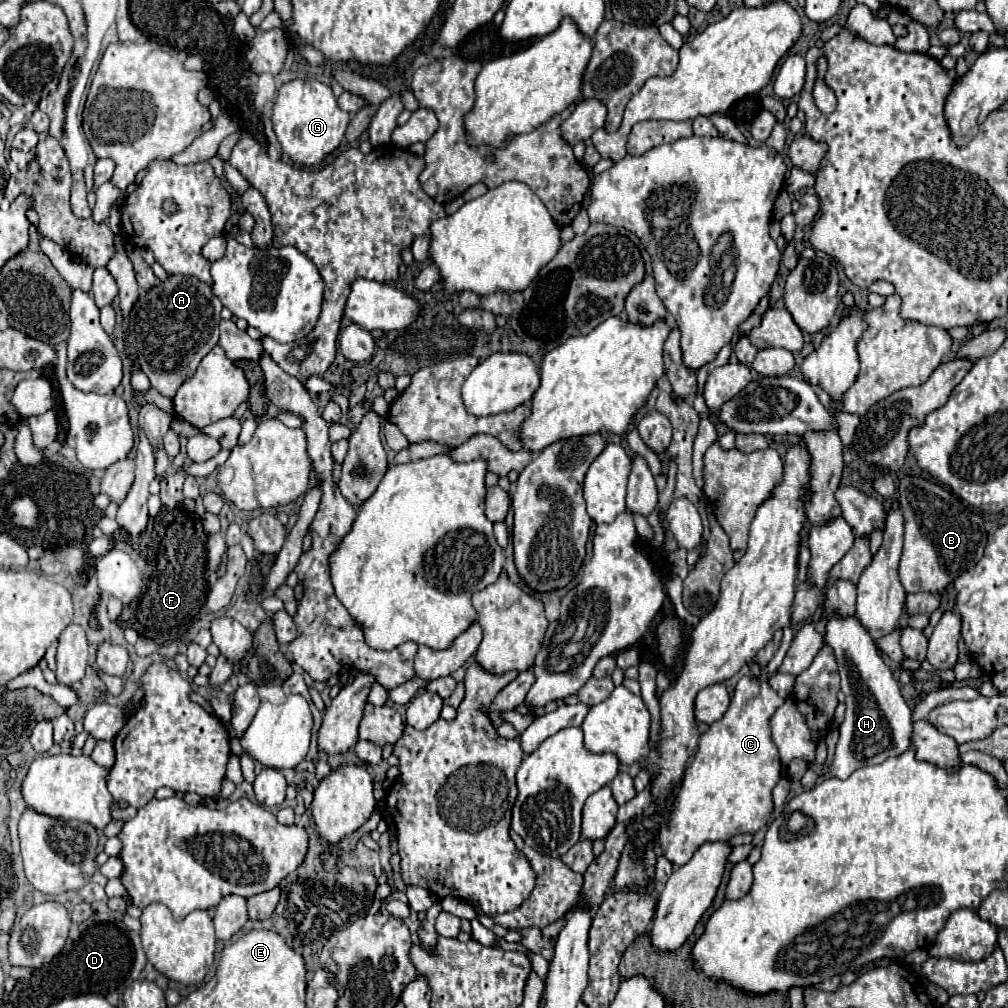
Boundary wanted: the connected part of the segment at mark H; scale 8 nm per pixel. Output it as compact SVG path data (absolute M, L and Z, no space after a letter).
M833 616L833 620L827 622L827 642L835 650L841 674L841 690L847 696L847 712L839 728L839 742L831 762L831 774L835 778L847 778L857 768L881 764L891 756L901 756L911 746L913 712L901 696L899 684L891 670L881 660L871 636L865 632L865 628L861 628L855 616L845 620Z

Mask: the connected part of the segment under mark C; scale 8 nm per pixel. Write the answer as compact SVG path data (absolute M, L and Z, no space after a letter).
M741 678L729 710L701 736L695 756L685 768L673 812L667 818L667 832L659 834L663 856L675 864L687 864L705 842L725 842L735 834L755 834L773 812L771 790L781 778L781 760L769 732L769 716L783 704L783 698L759 678Z

